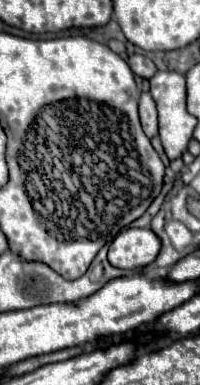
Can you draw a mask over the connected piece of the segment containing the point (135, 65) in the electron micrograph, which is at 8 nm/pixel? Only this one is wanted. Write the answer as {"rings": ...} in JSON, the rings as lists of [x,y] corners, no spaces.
{"rings":[[[132,55],[130,59],[128,59],[128,65],[130,65],[130,69],[136,73],[136,75],[140,75],[140,77],[144,77],[144,79],[150,79],[158,69],[156,69],[156,65],[148,59],[148,57],[144,57],[144,55]]]}

